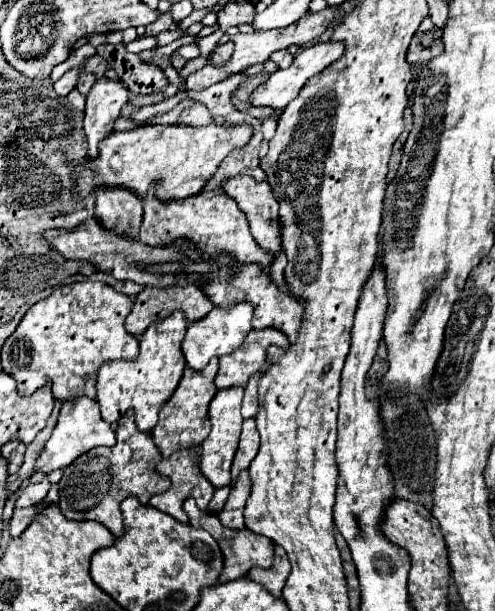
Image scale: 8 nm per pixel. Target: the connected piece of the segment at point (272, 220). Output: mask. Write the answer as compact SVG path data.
M230 177L226 181L222 181L220 189L226 191L226 195L230 195L232 199L236 199L238 207L246 213L248 221L250 221L250 229L254 239L258 241L258 245L262 249L268 249L274 253L274 263L270 267L270 277L272 281L282 289L288 291L288 285L284 281L284 267L286 267L286 255L282 251L282 241L280 241L280 225L278 225L278 201L274 201L274 195L270 193L270 185L266 181L258 181L254 177Z

